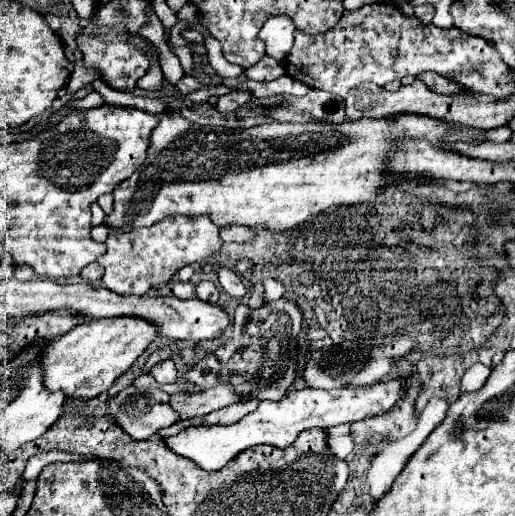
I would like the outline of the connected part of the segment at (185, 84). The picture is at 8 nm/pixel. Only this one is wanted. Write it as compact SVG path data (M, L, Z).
M183 76L177 84L173 84L173 88L181 94L189 94L189 92L195 92L195 90L203 88L203 84L199 80L195 80L193 76Z

